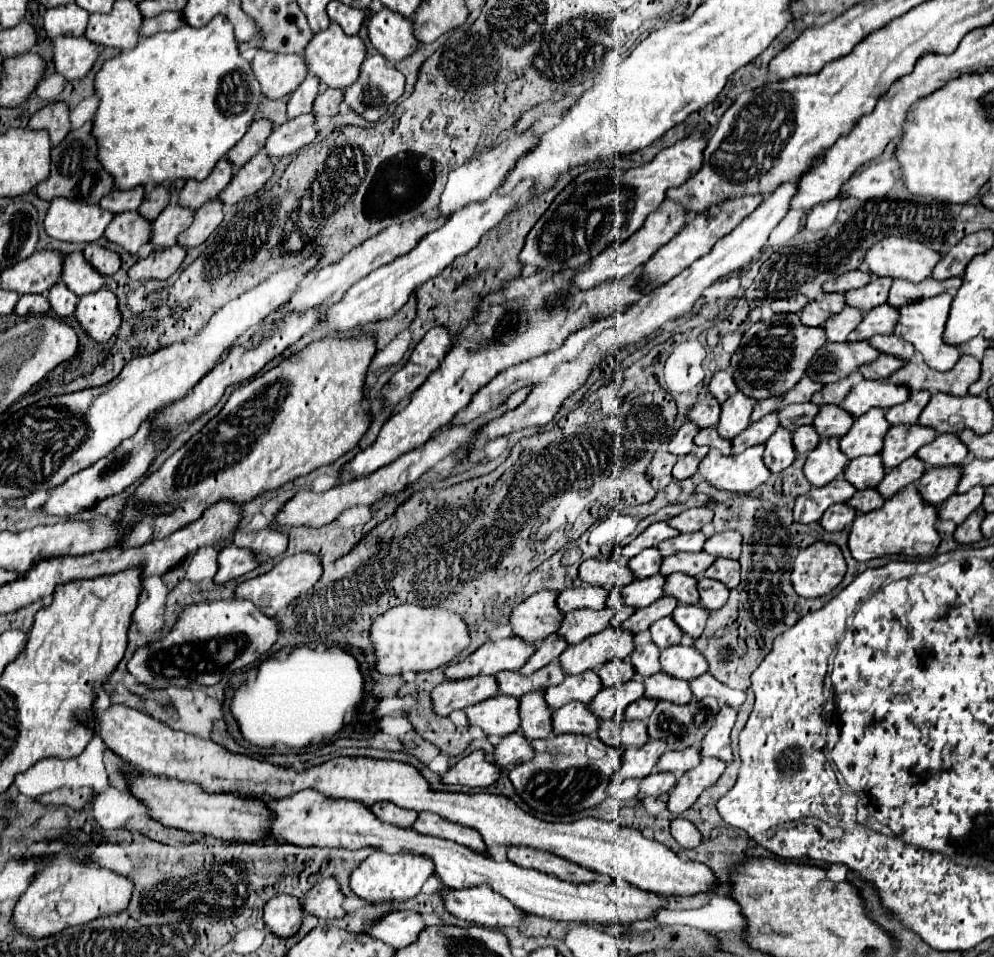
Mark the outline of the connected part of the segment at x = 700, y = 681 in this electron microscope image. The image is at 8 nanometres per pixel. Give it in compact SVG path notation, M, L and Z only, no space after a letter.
M705 672L703 676L695 678L689 682L689 688L691 688L691 694L693 694L693 700L703 700L707 696L719 700L721 704L727 704L731 708L739 708L743 702L745 702L745 692L741 690L733 690L725 684L721 684L719 680L715 680L709 672Z

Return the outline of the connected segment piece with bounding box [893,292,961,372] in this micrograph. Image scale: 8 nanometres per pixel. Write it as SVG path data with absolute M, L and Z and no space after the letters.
M945 292L945 294L939 294L935 298L929 298L929 300L917 300L917 302L911 302L911 304L905 304L903 308L899 308L899 320L895 324L895 330L893 334L911 342L913 348L917 352L921 352L925 364L933 370L939 370L939 372L947 372L955 366L955 362L959 360L961 356L961 350L959 348L953 348L953 346L947 346L943 342L943 330L945 330L945 322L947 322L947 316L949 316L949 306L951 306L951 296Z

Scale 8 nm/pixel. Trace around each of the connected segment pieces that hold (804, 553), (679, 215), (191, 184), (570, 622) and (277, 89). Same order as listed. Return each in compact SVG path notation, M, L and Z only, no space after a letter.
M815 542L799 552L791 570L791 584L803 598L829 594L845 576L845 560L835 544Z
M663 200L663 204L655 210L655 214L647 216L645 224L625 242L621 244L611 244L609 248L605 248L599 256L595 256L595 260L591 260L587 266L579 268L579 272L575 274L573 282L581 288L593 288L605 280L617 280L623 278L627 274L635 274L663 244L667 244L687 222L687 210L681 204L671 204L671 200Z
M219 160L215 164L215 168L211 170L211 174L203 180L187 180L183 190L179 192L179 200L177 204L189 210L197 210L199 206L203 206L209 200L215 200L219 196L219 192L231 182L233 178L233 166L227 160Z
M603 608L603 610L575 610L565 614L563 624L559 628L559 636L563 636L567 640L569 646L579 644L581 640L599 634L601 630L609 628L609 624L617 624L617 620L627 620L635 610L631 608L623 608L623 610L615 610L615 608Z
M261 50L251 60L251 68L261 84L263 96L269 100L279 100L293 94L293 90L307 76L303 56L295 54L275 54Z

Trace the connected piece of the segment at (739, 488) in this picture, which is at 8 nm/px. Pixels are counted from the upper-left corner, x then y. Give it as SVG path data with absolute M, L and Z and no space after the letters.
M763 444L747 448L739 456L723 456L711 450L699 464L699 476L717 490L749 494L761 486L771 472L763 464Z

